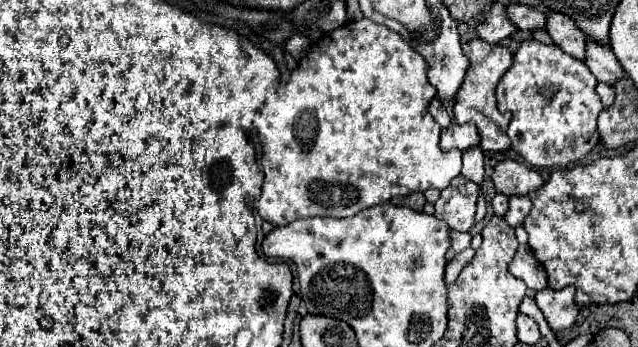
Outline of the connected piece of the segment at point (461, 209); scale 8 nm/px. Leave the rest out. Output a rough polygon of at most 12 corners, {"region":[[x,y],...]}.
{"region":[[456,176],[436,200],[452,230],[474,226],[480,186]]}

